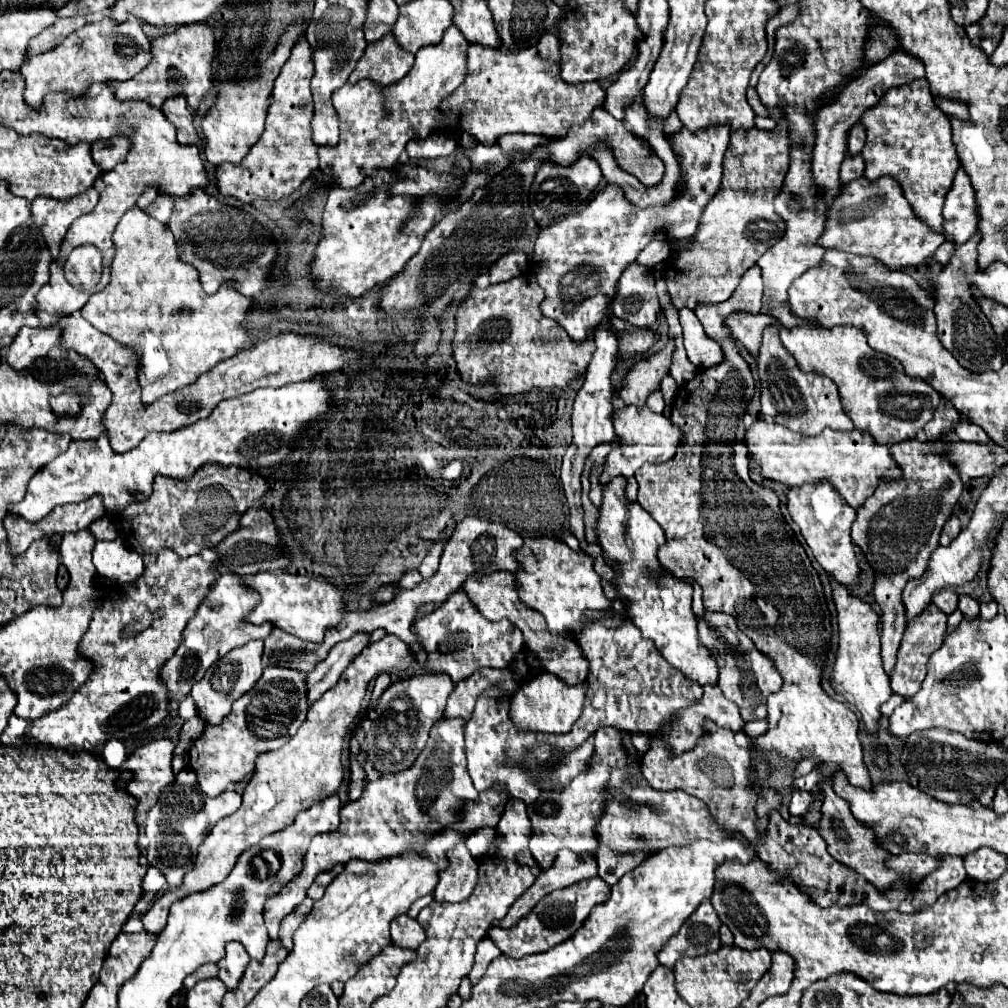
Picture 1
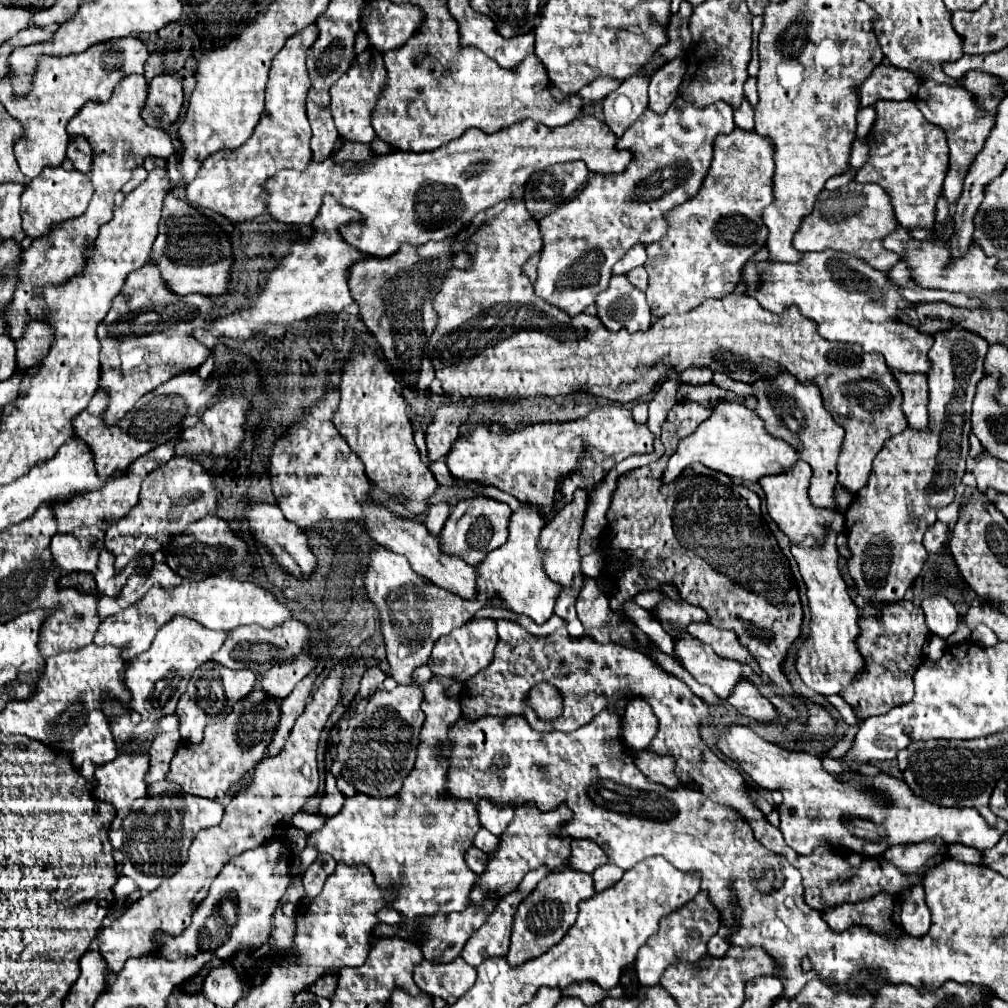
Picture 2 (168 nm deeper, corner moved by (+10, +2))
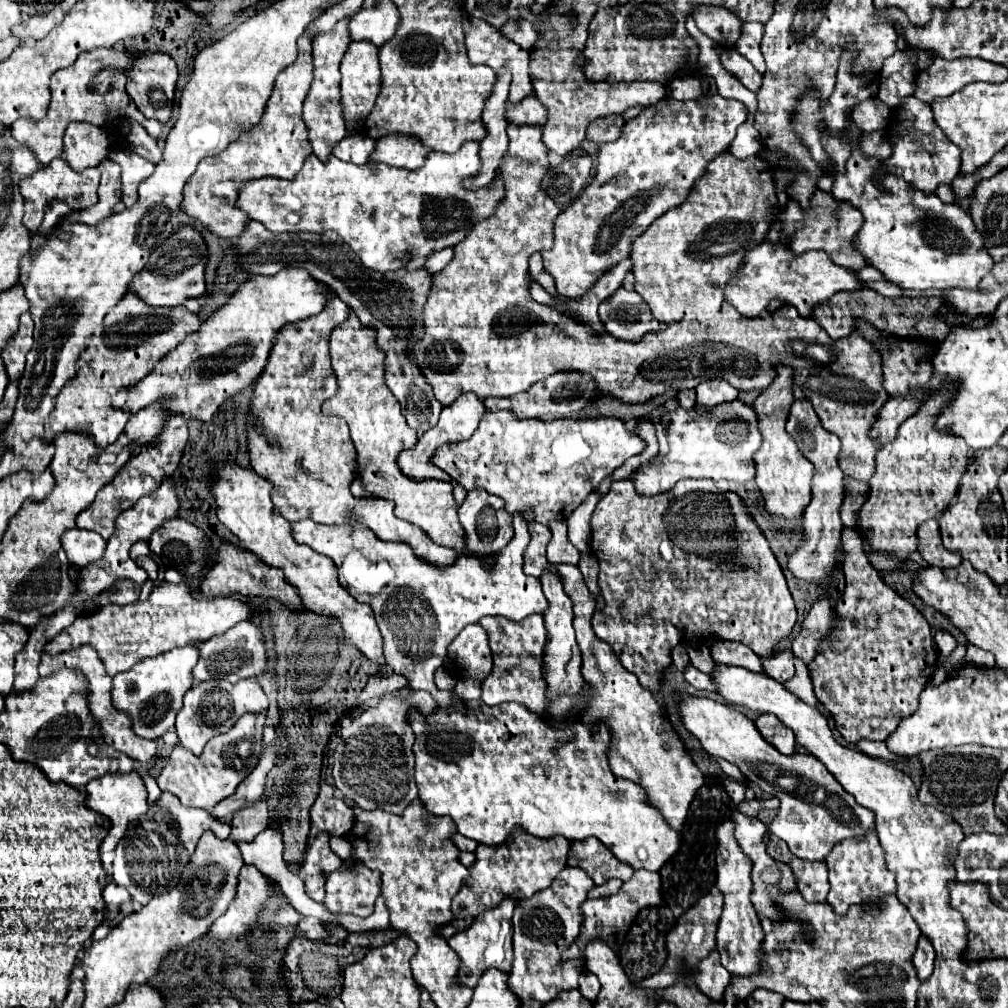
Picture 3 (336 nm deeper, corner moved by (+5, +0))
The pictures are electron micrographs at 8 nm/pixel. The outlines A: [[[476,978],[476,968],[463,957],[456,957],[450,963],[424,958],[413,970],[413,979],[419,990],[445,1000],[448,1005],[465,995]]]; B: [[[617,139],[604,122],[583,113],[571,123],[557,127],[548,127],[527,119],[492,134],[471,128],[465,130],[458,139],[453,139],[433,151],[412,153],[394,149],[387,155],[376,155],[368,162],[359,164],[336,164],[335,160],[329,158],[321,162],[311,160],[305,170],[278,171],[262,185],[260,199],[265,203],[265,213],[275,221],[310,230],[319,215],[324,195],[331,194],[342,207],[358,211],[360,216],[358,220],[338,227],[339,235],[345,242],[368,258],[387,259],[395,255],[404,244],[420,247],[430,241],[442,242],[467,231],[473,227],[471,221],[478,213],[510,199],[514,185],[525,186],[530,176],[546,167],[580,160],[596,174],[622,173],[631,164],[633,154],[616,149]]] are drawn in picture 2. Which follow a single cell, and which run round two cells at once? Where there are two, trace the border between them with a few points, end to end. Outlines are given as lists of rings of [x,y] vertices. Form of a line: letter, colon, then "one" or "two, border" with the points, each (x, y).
A: one
B: one

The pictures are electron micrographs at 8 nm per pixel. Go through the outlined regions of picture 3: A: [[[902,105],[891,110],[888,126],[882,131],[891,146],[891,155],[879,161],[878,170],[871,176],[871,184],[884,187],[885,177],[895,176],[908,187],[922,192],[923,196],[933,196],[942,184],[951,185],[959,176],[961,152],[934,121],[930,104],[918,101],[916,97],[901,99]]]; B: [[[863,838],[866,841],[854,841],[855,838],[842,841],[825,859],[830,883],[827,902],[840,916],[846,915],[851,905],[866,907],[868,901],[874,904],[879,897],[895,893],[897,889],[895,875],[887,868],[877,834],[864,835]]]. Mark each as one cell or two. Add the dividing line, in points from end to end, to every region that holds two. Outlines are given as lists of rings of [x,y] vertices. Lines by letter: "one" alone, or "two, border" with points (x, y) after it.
A: one
B: one

